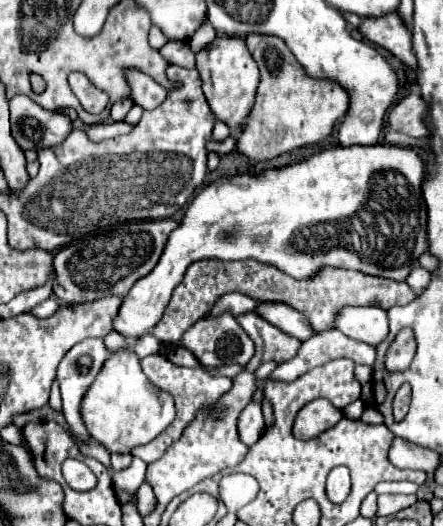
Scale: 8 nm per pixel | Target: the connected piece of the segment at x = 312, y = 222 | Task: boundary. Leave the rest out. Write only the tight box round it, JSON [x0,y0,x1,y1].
[113,146,427,338]

